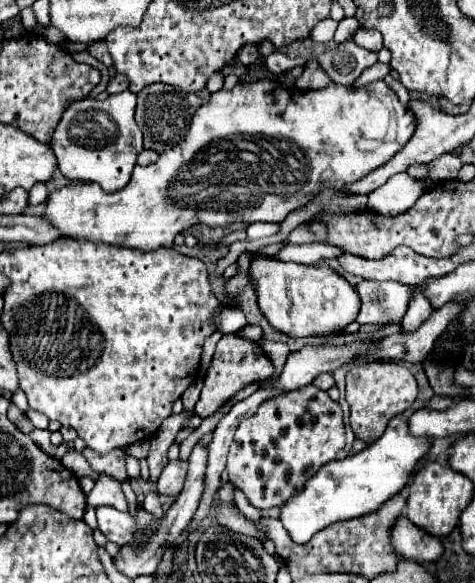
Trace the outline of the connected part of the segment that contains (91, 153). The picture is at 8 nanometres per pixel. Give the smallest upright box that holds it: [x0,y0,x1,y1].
[51,89,143,193]

